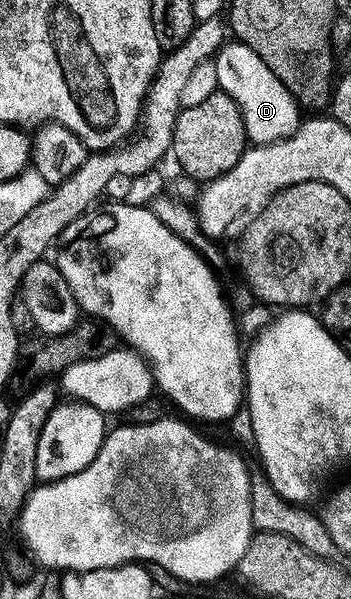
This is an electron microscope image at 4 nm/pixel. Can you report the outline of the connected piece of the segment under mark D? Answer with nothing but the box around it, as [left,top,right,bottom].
[212,42,300,144]

